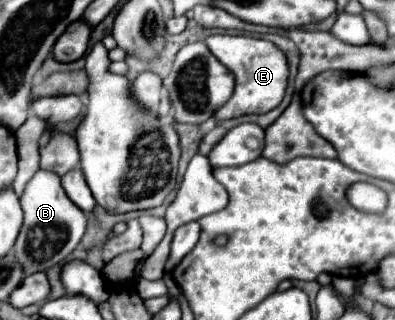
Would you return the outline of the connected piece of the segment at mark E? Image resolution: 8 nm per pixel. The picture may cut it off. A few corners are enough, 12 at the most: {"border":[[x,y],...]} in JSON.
{"border":[[209,36],[235,76],[217,122],[269,112],[287,88],[285,54],[273,42]]}

